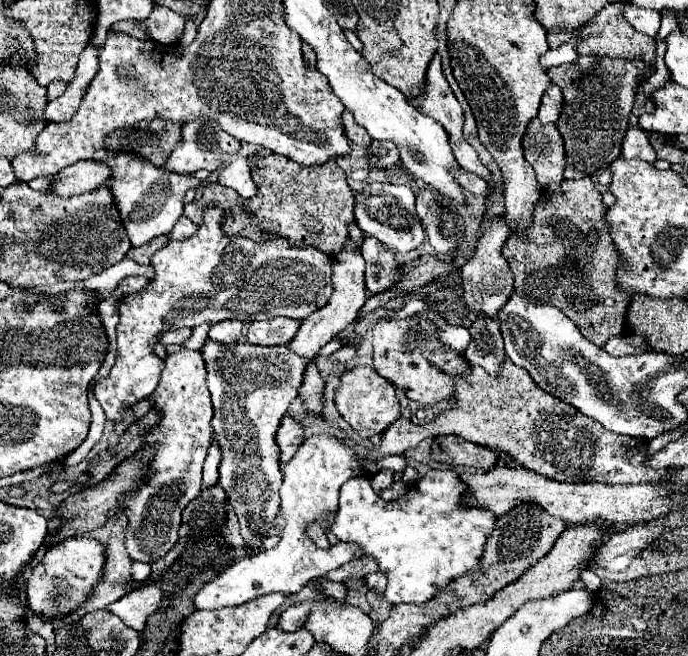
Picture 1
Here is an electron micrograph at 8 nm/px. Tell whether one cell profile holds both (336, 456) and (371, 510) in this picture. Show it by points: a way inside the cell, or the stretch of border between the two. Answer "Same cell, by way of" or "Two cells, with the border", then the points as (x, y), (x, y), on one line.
Two cells, with the border (333, 518), (334, 516), (337, 516), (339, 510), (340, 488), (347, 481), (350, 481), (351, 479), (357, 477), (363, 476), (368, 477), (369, 479)

